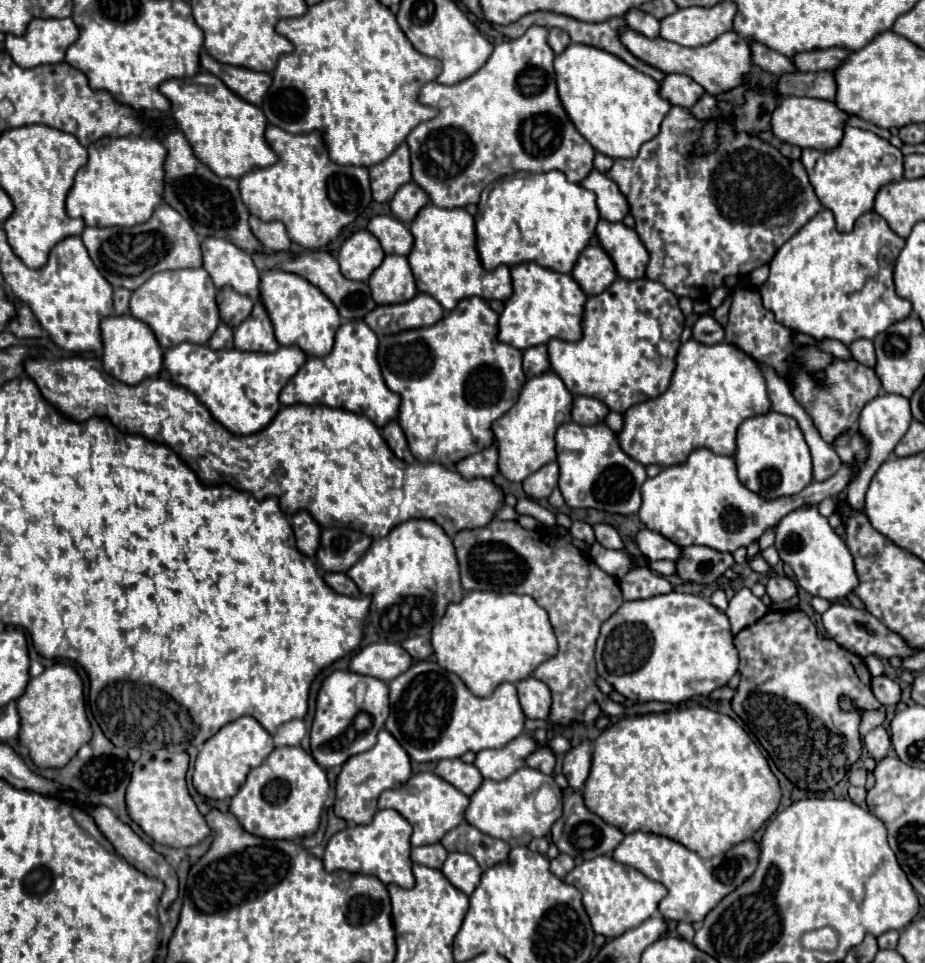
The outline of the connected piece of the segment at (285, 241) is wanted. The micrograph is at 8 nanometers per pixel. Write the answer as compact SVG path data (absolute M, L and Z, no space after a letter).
M250 215L250 229L256 239L266 247L266 251L288 251L292 245L286 235L286 227L280 221L264 223L258 217Z

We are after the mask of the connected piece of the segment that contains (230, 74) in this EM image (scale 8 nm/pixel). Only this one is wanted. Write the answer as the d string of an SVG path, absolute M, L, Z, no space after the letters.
M204 51L200 55L200 63L202 63L202 69L220 77L228 89L232 89L238 97L242 97L244 101L254 103L254 105L262 105L262 99L264 99L268 87L272 85L270 73L258 73L258 71L250 71L244 67L224 65L224 63L212 59Z

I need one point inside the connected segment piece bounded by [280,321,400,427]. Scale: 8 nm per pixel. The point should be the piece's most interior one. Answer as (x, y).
(349, 378)

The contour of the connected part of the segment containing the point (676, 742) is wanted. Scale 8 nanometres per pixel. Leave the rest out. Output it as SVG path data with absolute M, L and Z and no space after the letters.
M690 703L666 713L620 719L594 741L590 777L584 783L586 807L622 833L656 833L670 837L700 857L720 855L752 839L780 805L780 785L750 735L728 715Z

